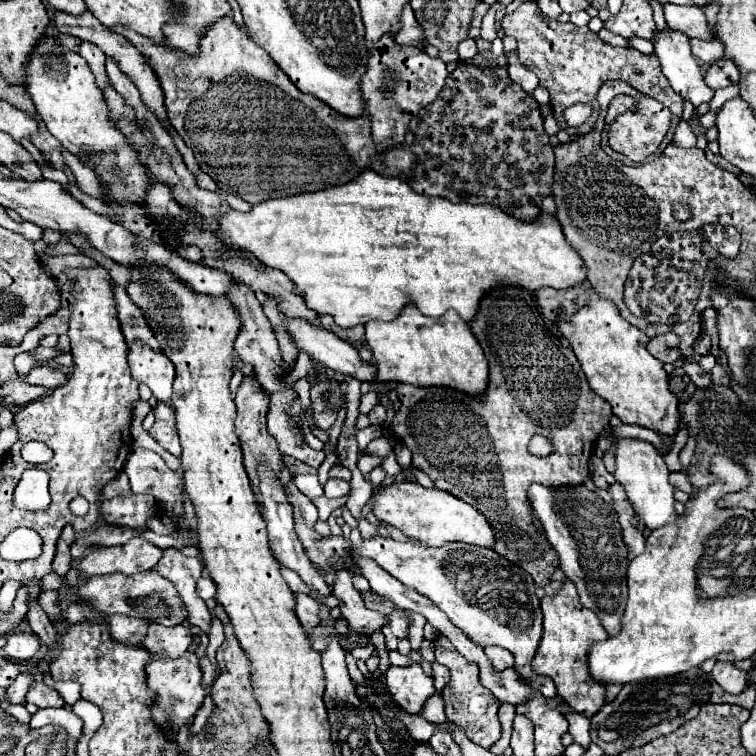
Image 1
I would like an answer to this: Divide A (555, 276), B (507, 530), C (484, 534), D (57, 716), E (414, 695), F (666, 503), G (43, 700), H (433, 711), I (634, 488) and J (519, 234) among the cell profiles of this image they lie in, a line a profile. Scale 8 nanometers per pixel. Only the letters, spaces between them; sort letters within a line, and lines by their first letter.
A J
B
C
D
E
F I
G
H

